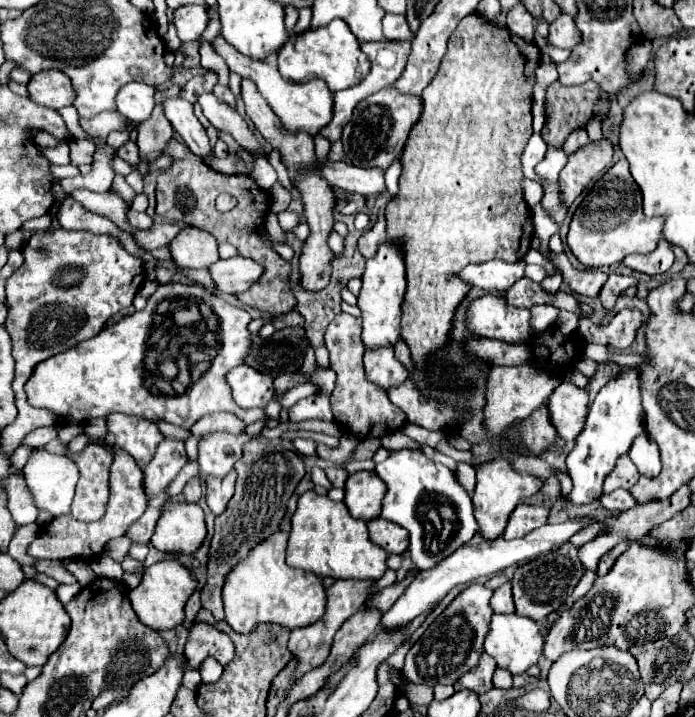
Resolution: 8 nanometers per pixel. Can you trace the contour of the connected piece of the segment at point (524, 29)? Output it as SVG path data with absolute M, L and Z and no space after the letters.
M516 4L508 10L506 14L506 26L514 32L520 34L522 38L534 42L534 18L526 12L522 4Z

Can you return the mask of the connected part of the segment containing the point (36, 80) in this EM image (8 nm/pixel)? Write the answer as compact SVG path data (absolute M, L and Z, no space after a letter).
M42 70L28 82L30 98L46 108L60 110L74 102L74 88L70 78L60 70Z

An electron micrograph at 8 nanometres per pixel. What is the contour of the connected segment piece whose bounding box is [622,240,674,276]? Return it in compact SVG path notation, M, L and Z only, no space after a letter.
M660 240L658 248L654 252L632 254L632 256L626 256L622 262L624 262L624 266L628 266L636 272L656 276L656 274L664 274L674 264L674 252L666 240Z

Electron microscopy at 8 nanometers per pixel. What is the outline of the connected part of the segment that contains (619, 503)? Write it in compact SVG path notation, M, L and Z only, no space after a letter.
M614 490L610 494L602 494L600 504L604 504L606 510L618 514L618 512L632 508L636 504L636 500L632 500L632 494L628 490Z

